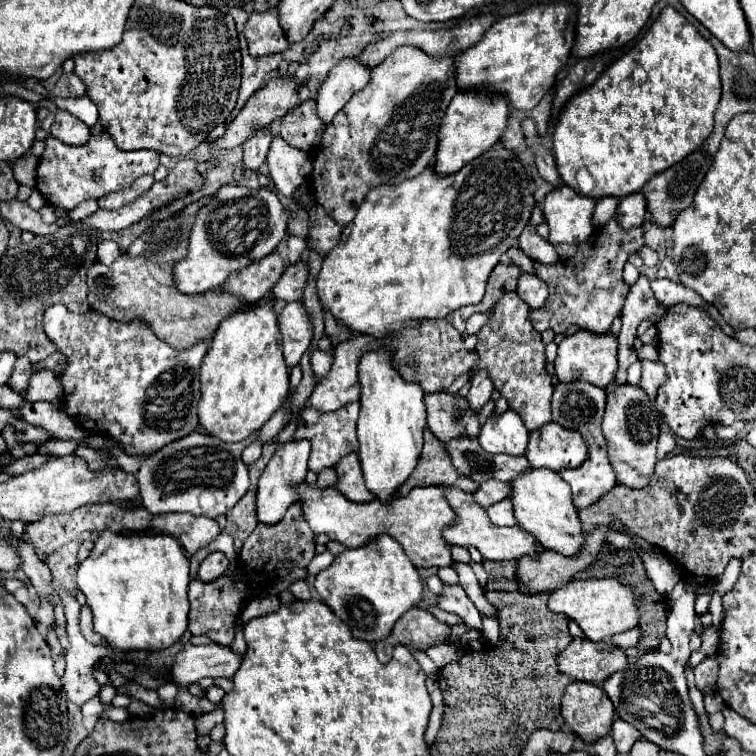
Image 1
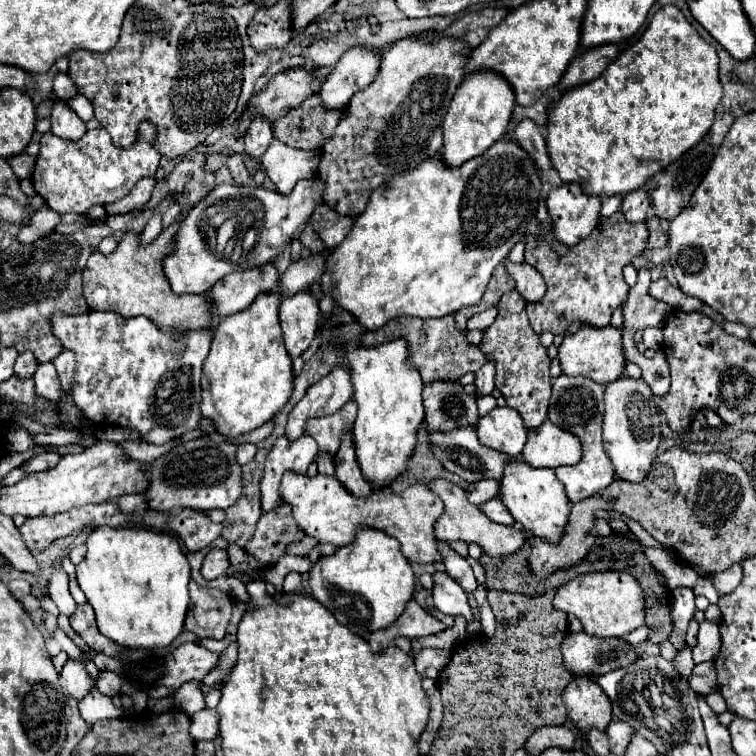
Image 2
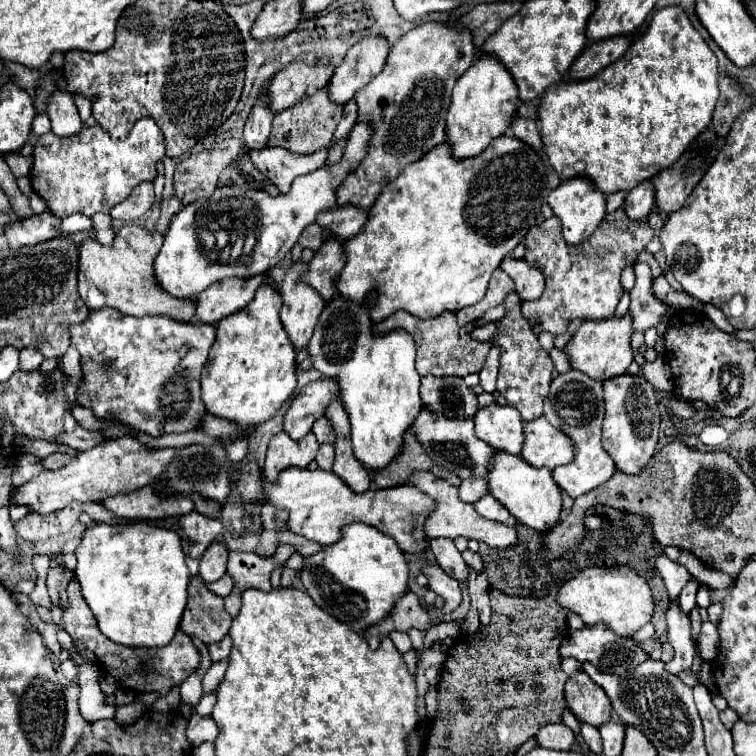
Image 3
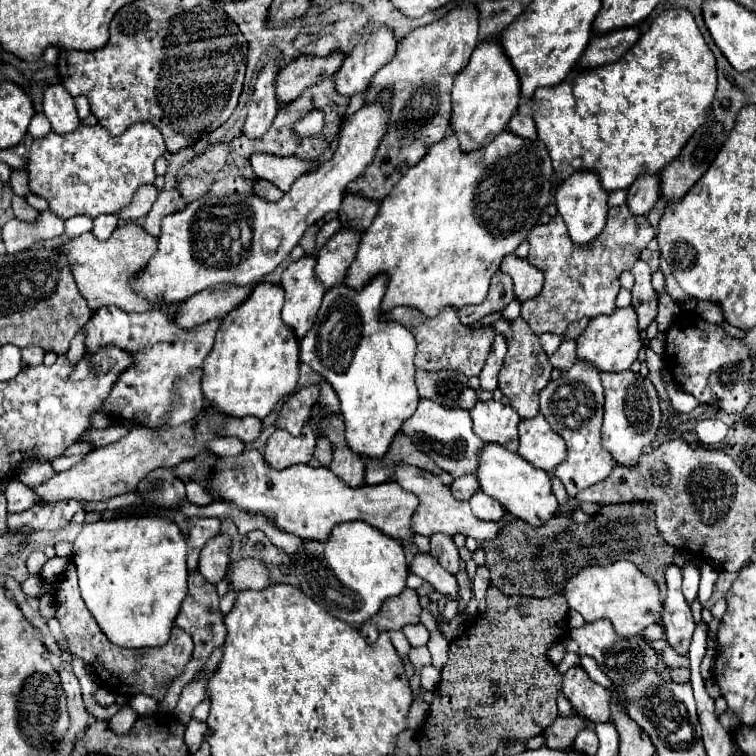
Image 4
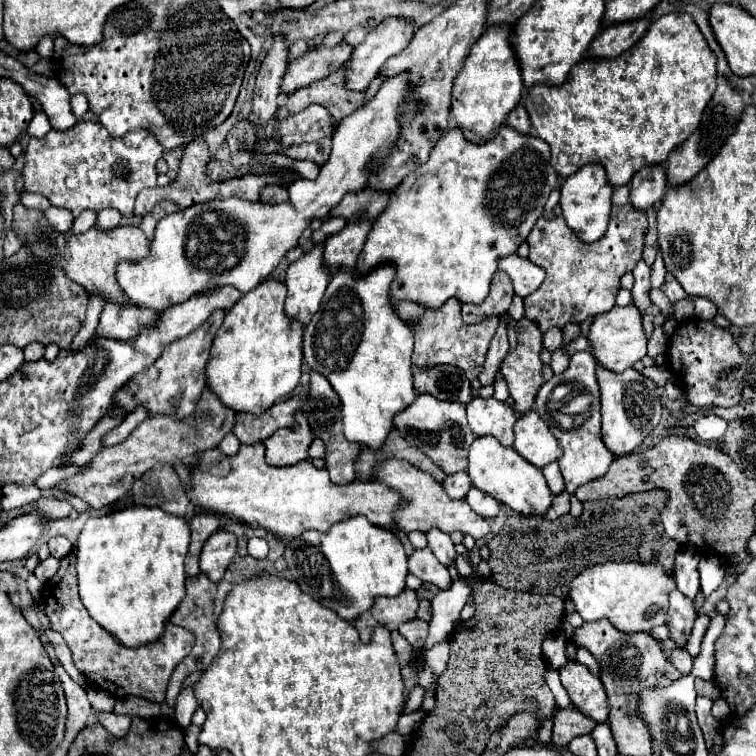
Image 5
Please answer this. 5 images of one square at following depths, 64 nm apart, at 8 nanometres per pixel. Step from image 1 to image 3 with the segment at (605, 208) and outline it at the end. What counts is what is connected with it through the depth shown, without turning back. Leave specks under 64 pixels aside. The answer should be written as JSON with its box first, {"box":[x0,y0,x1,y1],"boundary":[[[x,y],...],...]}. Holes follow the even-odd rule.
{"box":[606,192,626,212],"boundary":[[[626,192],[608,194],[608,196],[606,196],[606,210],[608,210],[608,212],[614,212],[614,210],[622,208],[622,204],[624,204],[624,194],[626,194]]]}

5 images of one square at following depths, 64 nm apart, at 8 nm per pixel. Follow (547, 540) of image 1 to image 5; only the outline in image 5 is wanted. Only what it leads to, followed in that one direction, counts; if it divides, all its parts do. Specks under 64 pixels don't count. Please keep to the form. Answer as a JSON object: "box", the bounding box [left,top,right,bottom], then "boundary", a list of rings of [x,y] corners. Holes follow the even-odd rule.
{"box":[468,436,552,516],"boundary":[[[476,436],[470,450],[468,450],[468,474],[472,486],[480,488],[482,492],[490,494],[498,502],[510,506],[512,510],[530,516],[530,514],[544,514],[552,504],[552,492],[546,486],[542,470],[526,462],[514,448],[502,446],[492,436]]]}

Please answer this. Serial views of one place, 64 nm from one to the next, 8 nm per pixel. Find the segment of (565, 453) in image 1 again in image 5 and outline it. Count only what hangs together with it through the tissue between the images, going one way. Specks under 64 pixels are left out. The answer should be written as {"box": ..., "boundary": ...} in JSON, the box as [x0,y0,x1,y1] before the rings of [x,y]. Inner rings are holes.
{"box":[514,410,562,468],"boundary":[[[534,410],[522,414],[516,420],[514,450],[536,468],[546,466],[552,460],[558,460],[558,456],[562,454],[558,440],[552,436],[546,422]]]}

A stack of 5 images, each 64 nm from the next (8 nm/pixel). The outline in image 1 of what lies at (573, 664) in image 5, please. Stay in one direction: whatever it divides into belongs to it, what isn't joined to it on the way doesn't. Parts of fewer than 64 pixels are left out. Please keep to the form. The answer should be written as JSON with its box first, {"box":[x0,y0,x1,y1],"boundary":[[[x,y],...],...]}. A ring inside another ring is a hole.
{"box":[562,680,614,742],"boundary":[[[580,680],[568,684],[562,698],[562,714],[572,732],[586,742],[606,736],[614,722],[614,708],[606,692]]]}

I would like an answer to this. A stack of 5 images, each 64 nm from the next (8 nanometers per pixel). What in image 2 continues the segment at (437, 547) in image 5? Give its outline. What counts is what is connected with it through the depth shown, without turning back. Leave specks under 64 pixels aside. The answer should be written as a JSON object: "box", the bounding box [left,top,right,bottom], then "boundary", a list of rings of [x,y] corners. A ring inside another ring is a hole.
{"box":[438,542,476,592],"boundary":[[[438,542],[438,550],[440,556],[444,558],[444,566],[446,566],[446,574],[450,578],[454,578],[466,592],[474,592],[476,590],[476,578],[472,574],[470,564],[466,562],[466,558],[462,558],[460,554],[456,554],[448,542]]]}

